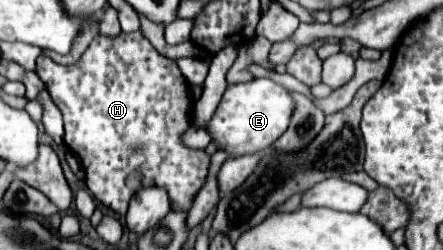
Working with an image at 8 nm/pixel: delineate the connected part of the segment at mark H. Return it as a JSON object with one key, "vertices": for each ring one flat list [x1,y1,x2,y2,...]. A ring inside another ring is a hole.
{"vertices":[[133,31,133,33,121,33,117,39,109,39,109,37,95,37,89,47,85,49,85,53,81,55,81,59,75,65,57,65,53,63,49,57,41,54,36,61,36,73,38,77,45,83,45,87,49,89,49,95,53,99,53,103,59,107,59,111,63,113,63,121,65,121,65,145,69,149,75,151,75,155,81,157,83,169,85,169,85,183,89,187,89,191,93,193,93,197,97,201,101,201,105,207,113,209,119,215,125,215,127,207,129,207,129,199,139,191,139,189,147,189,147,187,161,187,167,191,169,201,173,211,189,211,199,195,199,191,203,189,205,181,207,181,207,173,209,173,209,163,211,163,211,155,205,149,191,149,183,143,183,135,185,131,191,127,191,111,193,111,193,101,189,101,189,85,185,81,185,77,181,75,181,71,177,69,173,59,167,59,163,55,157,55,157,51,153,51,153,47,149,47,149,41,141,35,141,31]]}

